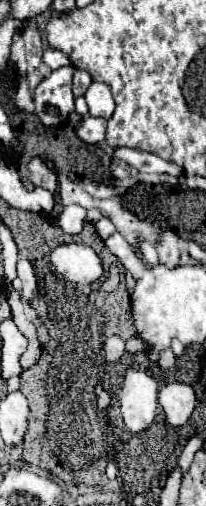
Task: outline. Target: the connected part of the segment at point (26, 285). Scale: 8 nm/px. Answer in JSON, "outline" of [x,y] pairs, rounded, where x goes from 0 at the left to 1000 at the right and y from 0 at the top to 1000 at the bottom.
{"outline":[[[92,510],[83,545],[112,557],[102,589],[112,589],[112,597],[141,597],[160,589],[160,577],[170,577],[170,542],[160,542],[160,526],[150,526],[150,518],[131,510]]]}

